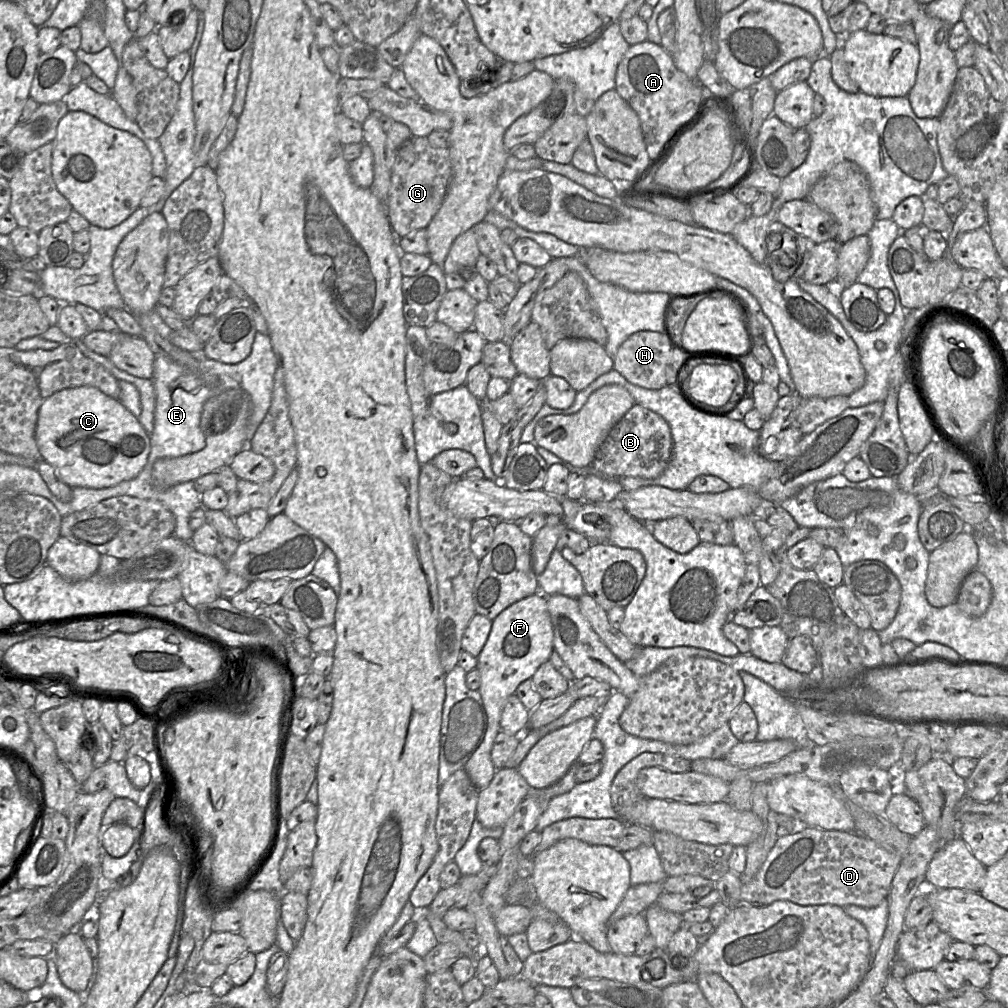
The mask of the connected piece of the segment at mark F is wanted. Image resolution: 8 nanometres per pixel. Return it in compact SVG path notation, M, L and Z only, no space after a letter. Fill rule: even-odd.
M540 592L511 604L493 620L489 637L477 657L476 667L480 672L478 691L488 717L488 727L482 743L463 768L478 790L485 788L496 772L491 750L501 730L501 712L507 698L515 693L520 683L531 679L538 667L549 660L553 651L554 632L547 608L547 596Z

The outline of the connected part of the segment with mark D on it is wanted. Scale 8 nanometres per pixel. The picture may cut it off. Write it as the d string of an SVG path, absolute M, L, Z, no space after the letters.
M803 826L801 830L778 837L757 874L742 884L741 904L767 906L778 900L788 900L803 906L833 904L841 907L857 905L873 908L888 897L901 860L901 857L861 834Z

